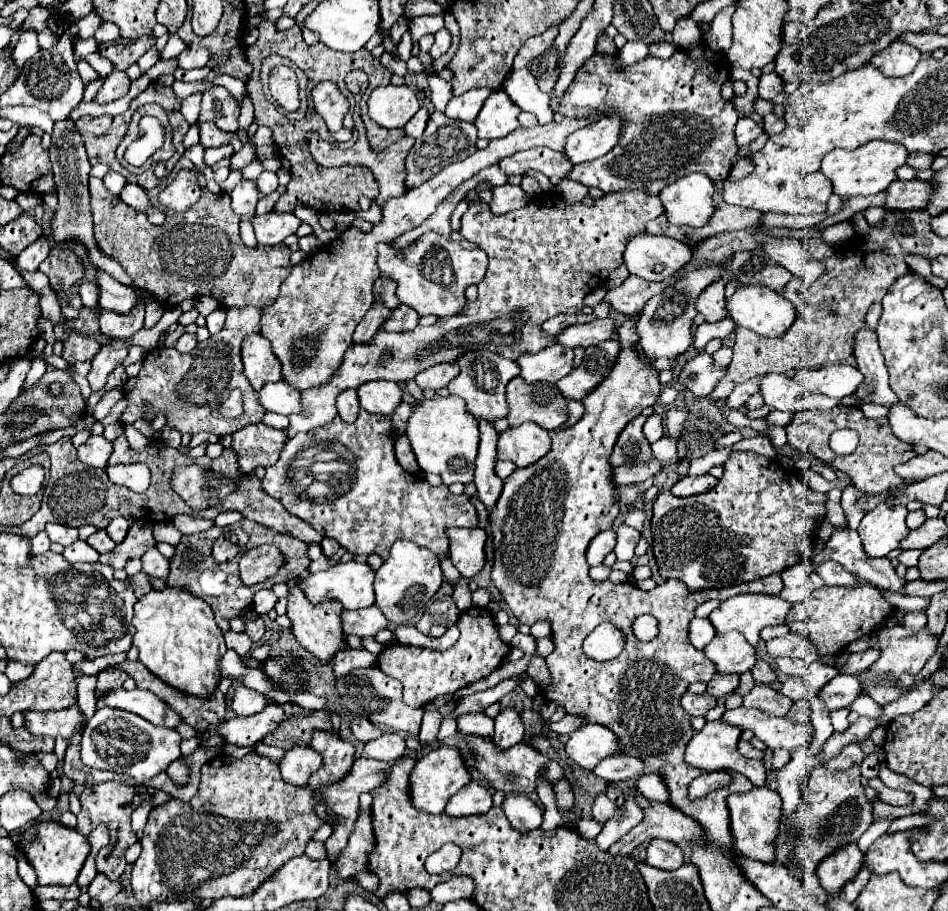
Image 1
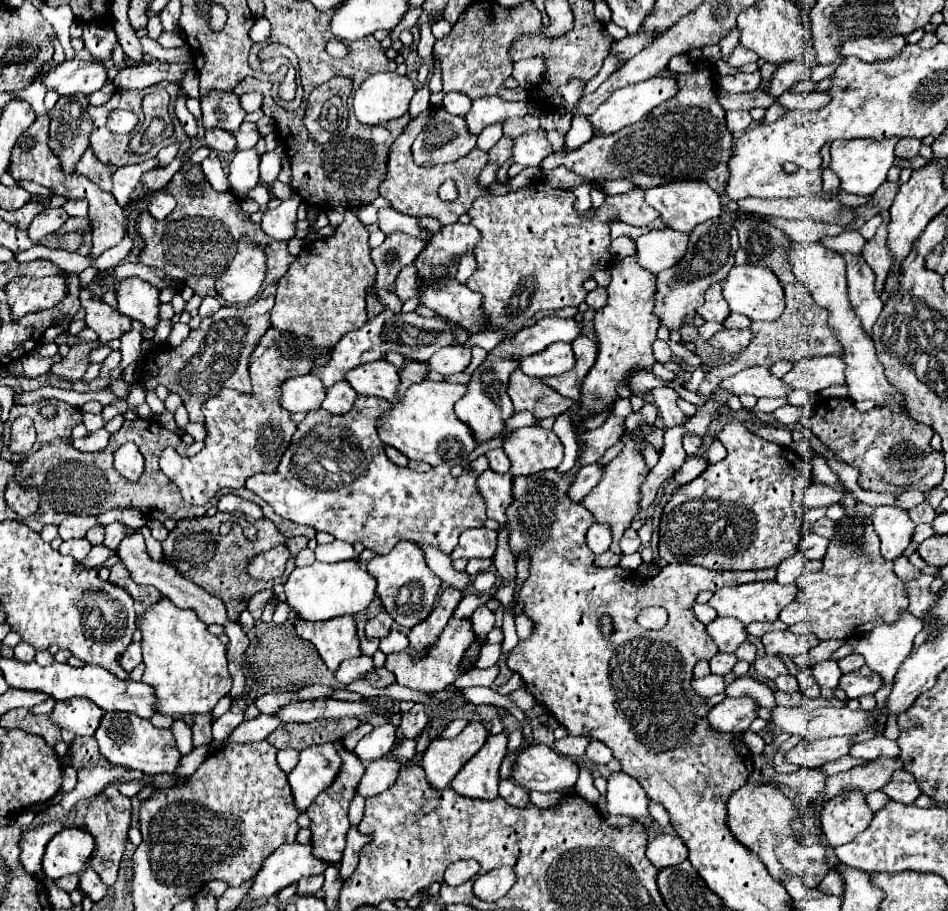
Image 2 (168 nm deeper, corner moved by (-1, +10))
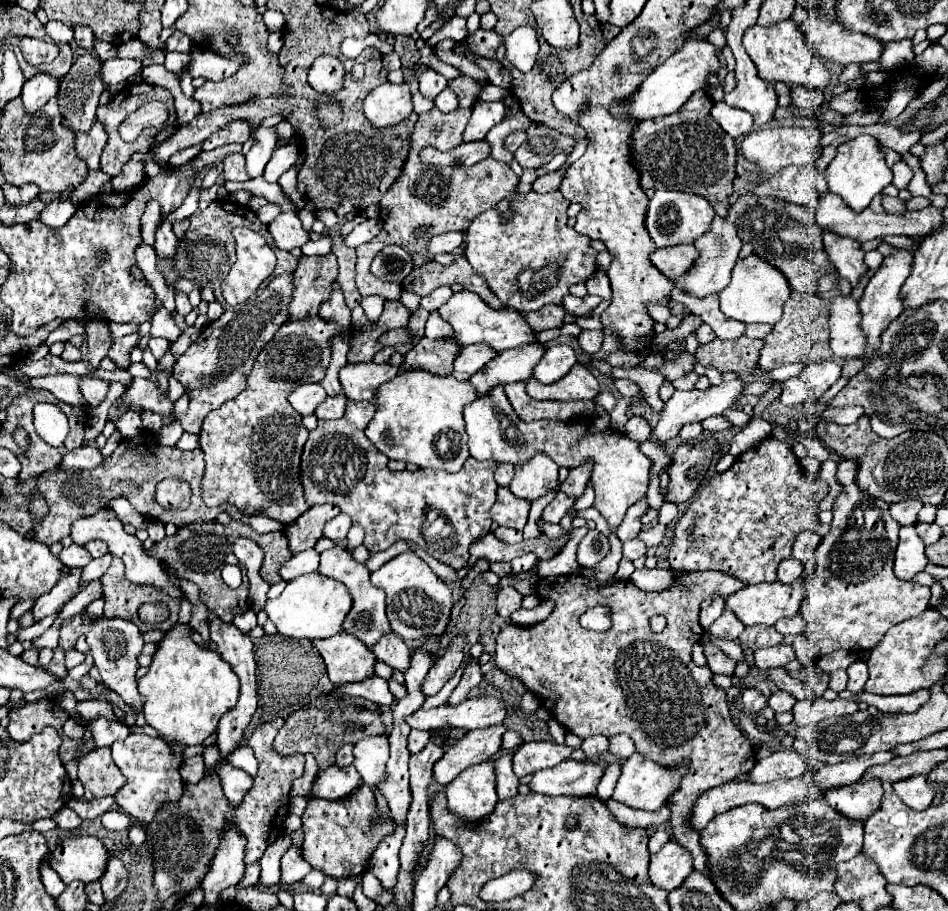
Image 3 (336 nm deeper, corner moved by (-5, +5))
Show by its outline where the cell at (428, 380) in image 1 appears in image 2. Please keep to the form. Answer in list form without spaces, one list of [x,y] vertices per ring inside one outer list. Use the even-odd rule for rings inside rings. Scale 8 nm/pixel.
[[[452,345],[452,347],[442,347],[436,355],[430,357],[428,367],[434,373],[440,375],[452,375],[460,373],[470,365],[470,349],[462,345]]]

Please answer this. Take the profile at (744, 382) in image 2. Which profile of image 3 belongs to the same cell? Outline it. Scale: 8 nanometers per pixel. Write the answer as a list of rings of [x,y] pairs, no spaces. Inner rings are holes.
[[[732,380],[732,382],[722,382],[720,386],[710,386],[710,390],[706,392],[700,392],[700,390],[692,390],[692,392],[680,392],[676,390],[672,394],[672,398],[666,402],[662,414],[660,414],[660,420],[658,424],[652,428],[652,434],[650,438],[658,440],[658,442],[668,442],[670,438],[678,436],[680,428],[684,424],[692,424],[692,422],[702,422],[710,416],[718,416],[722,414],[732,402],[736,402],[740,396],[742,396],[742,390],[744,390],[744,384],[748,384],[746,380]]]

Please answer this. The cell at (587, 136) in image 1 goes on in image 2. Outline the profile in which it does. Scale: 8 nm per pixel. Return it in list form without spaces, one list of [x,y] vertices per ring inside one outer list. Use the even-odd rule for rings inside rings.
[[[652,77],[652,79],[646,79],[644,83],[636,83],[632,87],[624,87],[624,89],[618,89],[614,91],[614,95],[610,95],[600,107],[598,111],[594,111],[588,121],[594,129],[594,135],[600,135],[600,137],[606,137],[606,135],[612,135],[636,121],[640,121],[650,109],[654,109],[656,105],[664,103],[670,99],[670,95],[674,95],[678,91],[676,83],[668,77],[668,79],[660,79],[660,77]]]

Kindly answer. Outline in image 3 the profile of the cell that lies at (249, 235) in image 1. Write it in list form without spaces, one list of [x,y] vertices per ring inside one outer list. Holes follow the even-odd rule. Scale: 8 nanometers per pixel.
[[[268,202],[268,204],[262,206],[256,214],[258,214],[258,218],[260,218],[262,222],[272,222],[272,220],[276,218],[276,214],[278,214],[278,206],[272,204],[272,202]]]

